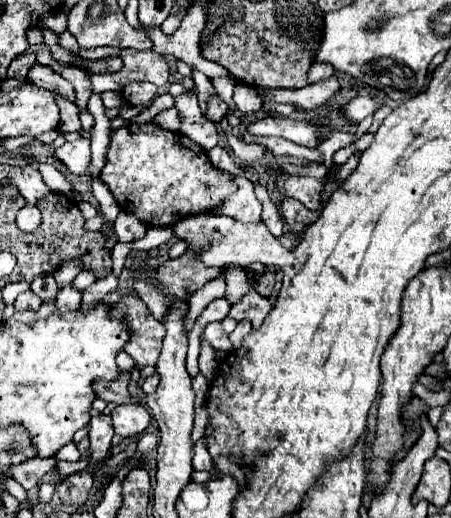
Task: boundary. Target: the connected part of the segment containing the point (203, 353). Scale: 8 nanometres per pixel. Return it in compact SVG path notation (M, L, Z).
M202 340L202 350L200 350L200 372L204 374L204 378L206 378L208 382L214 380L216 368L218 368L218 362L216 362L216 358L214 358L214 350L210 348L210 344L206 344L206 340Z

